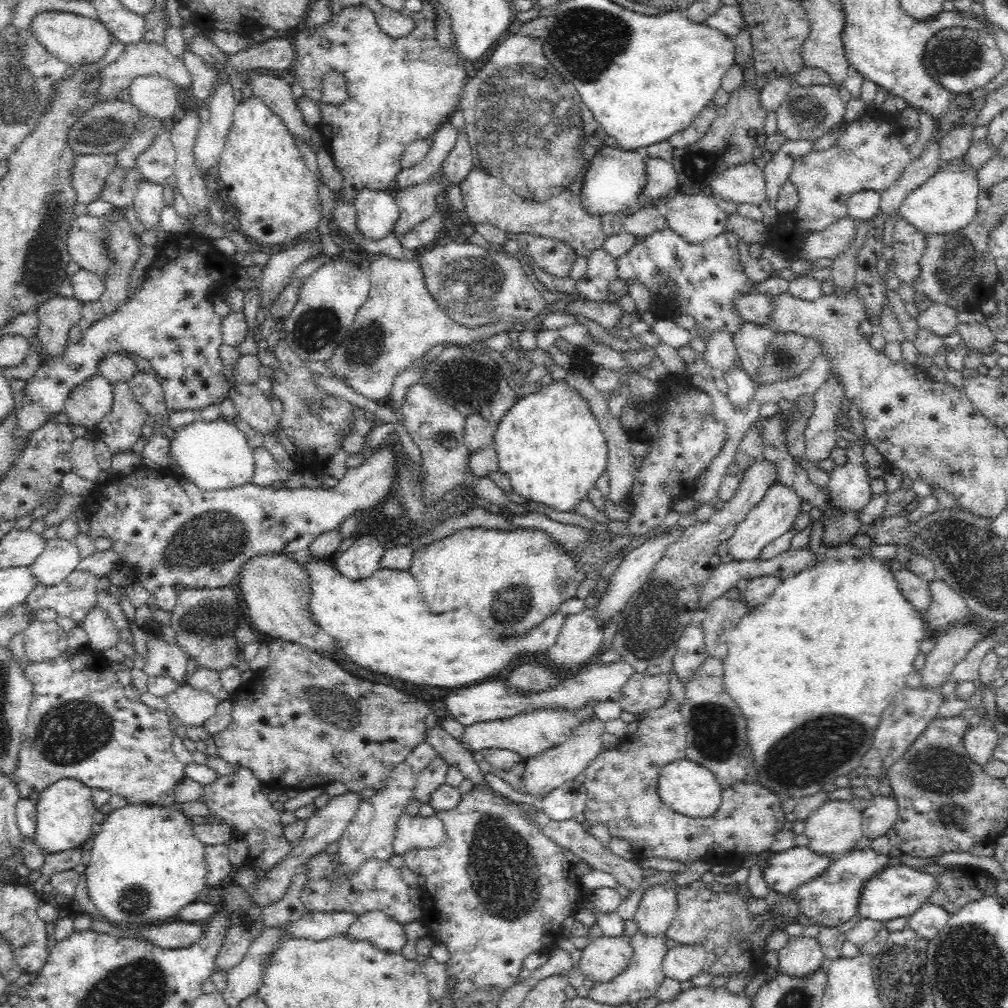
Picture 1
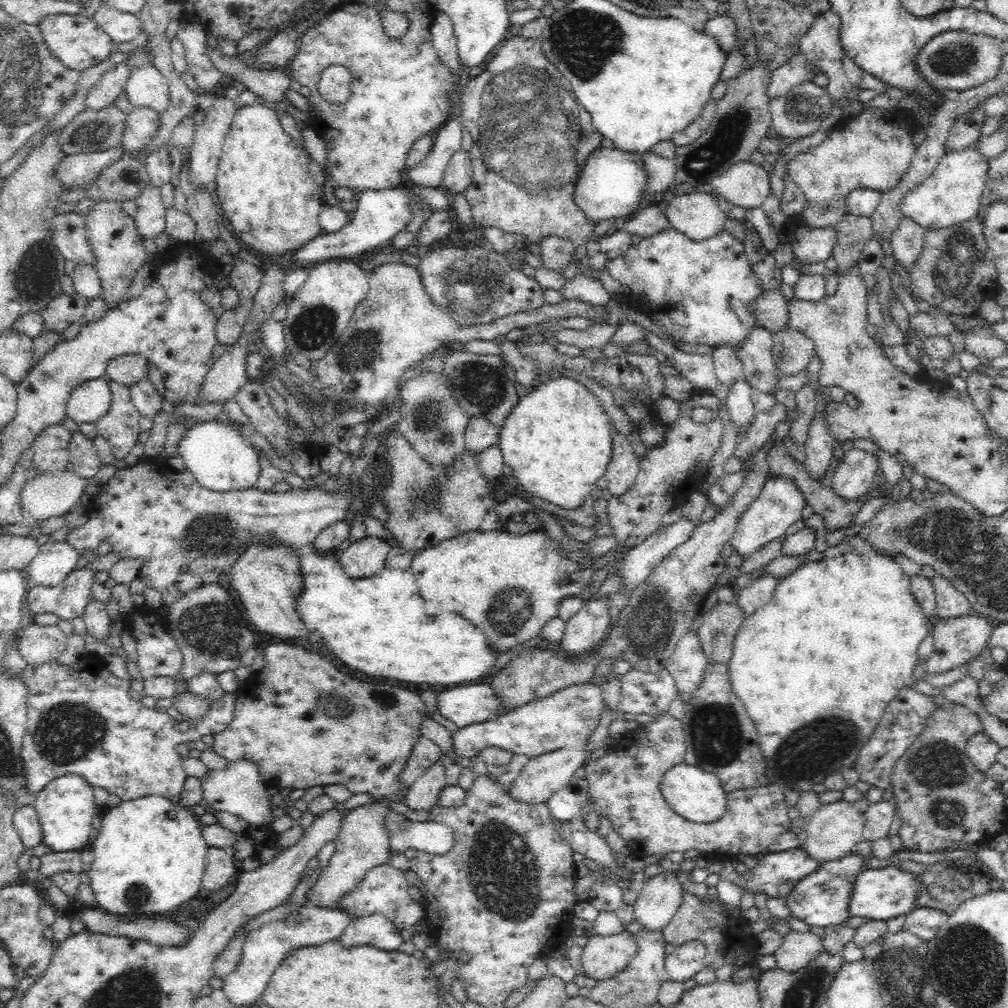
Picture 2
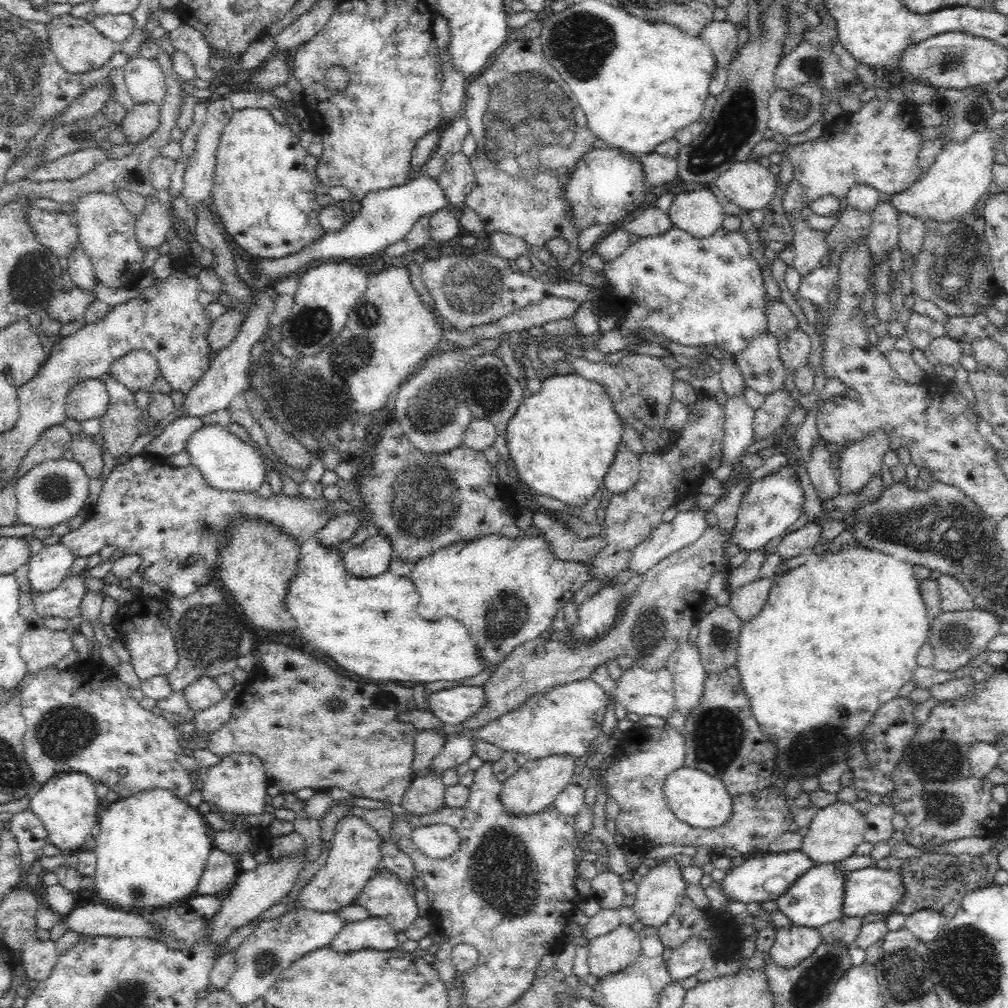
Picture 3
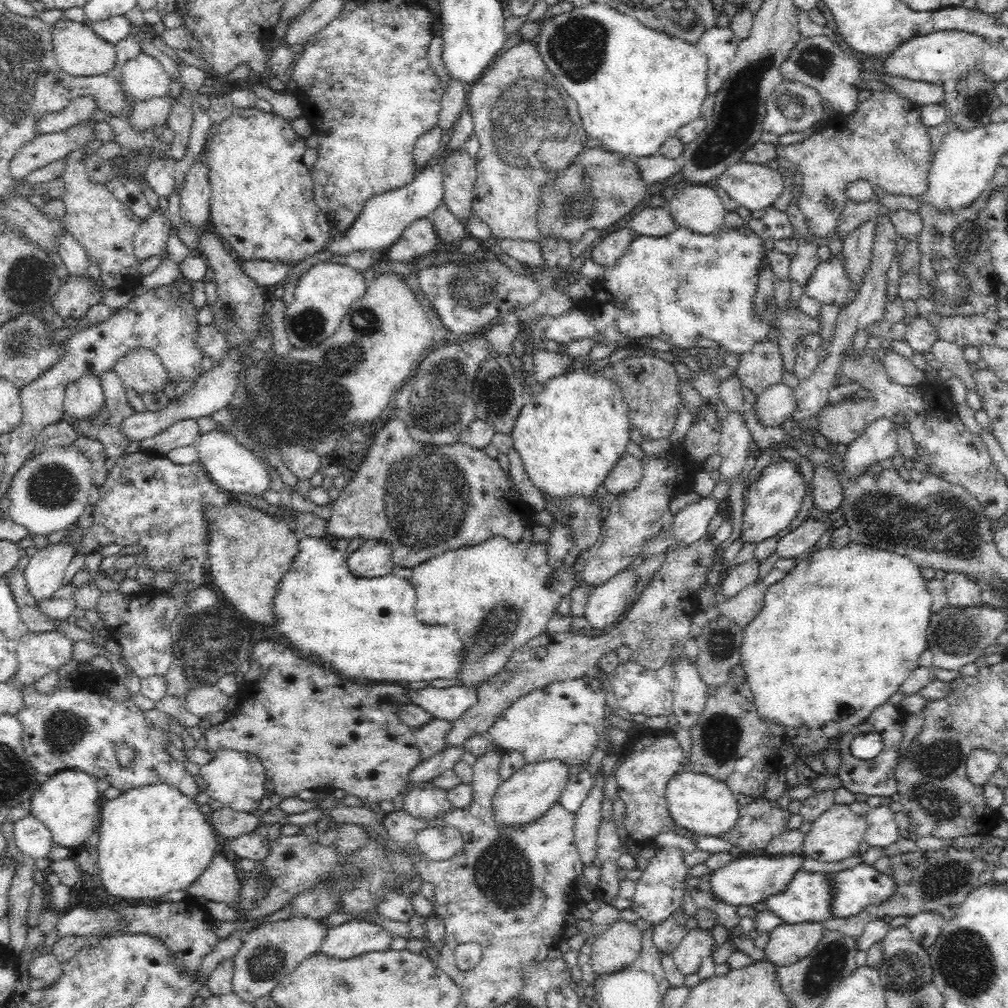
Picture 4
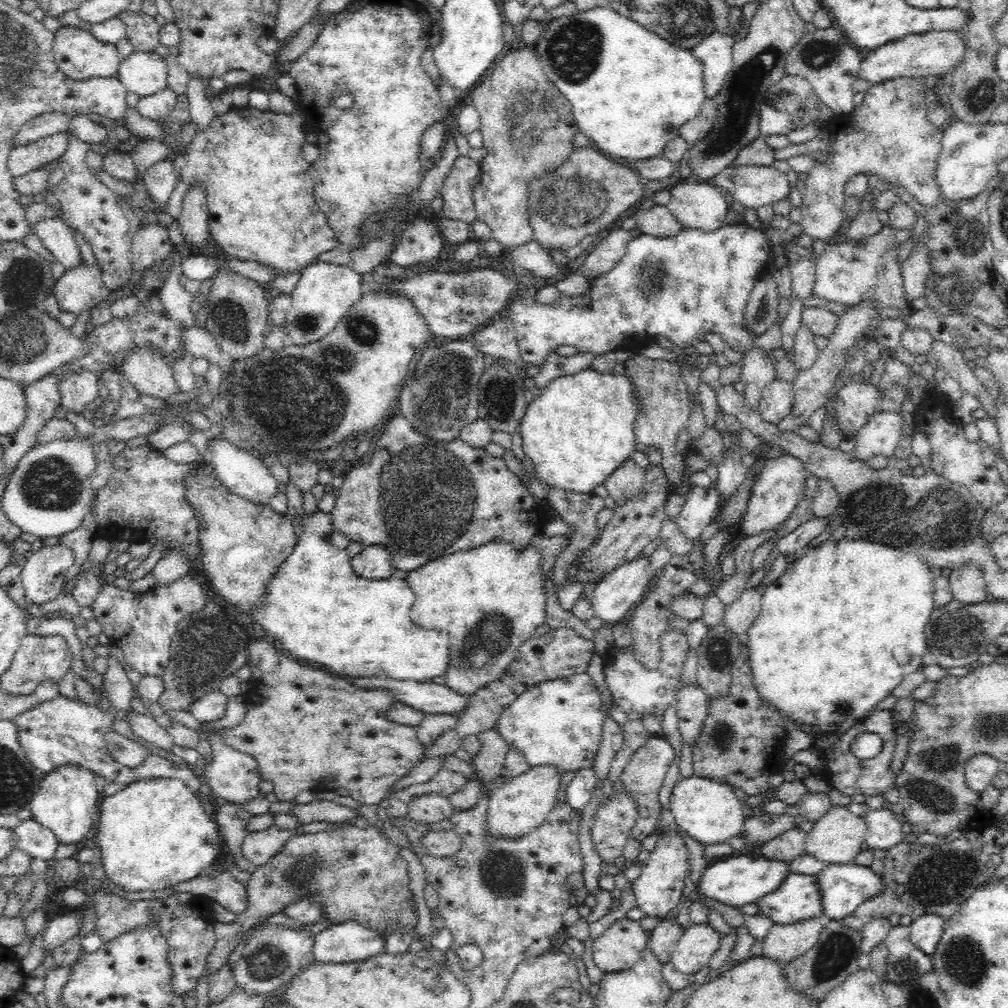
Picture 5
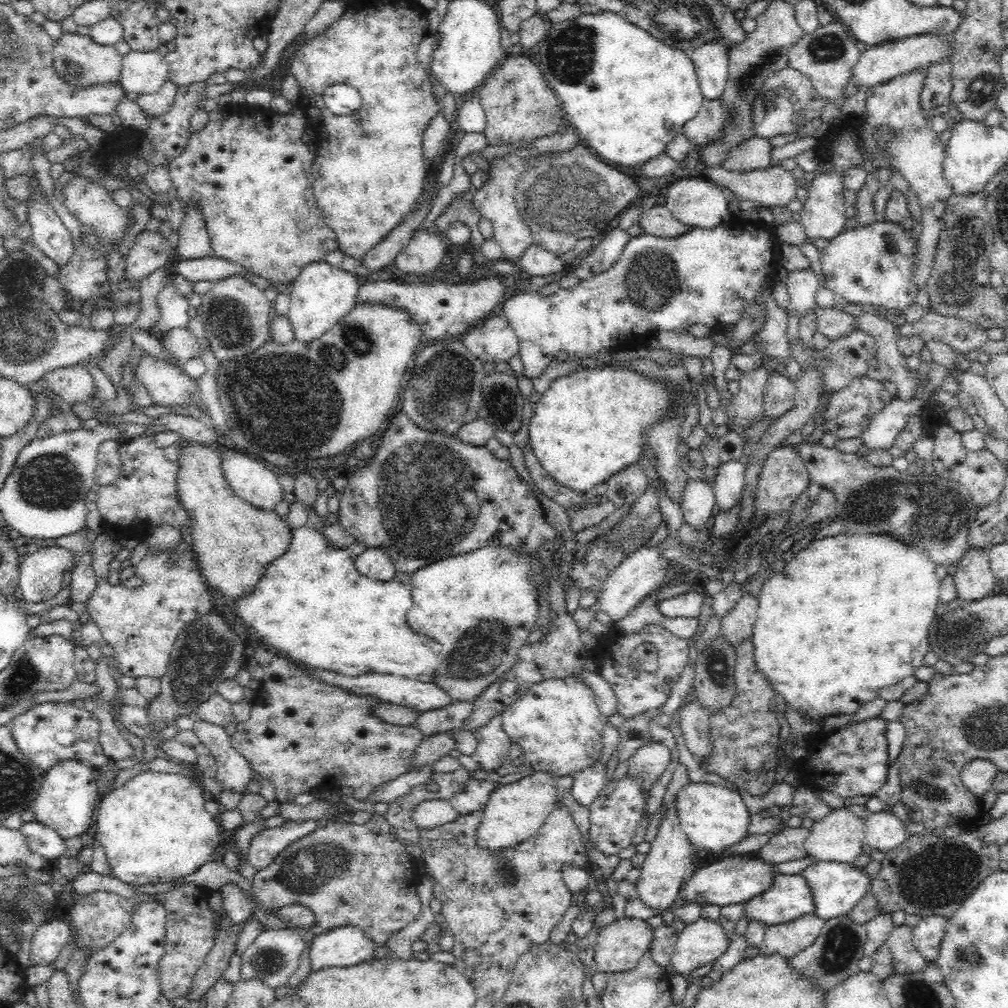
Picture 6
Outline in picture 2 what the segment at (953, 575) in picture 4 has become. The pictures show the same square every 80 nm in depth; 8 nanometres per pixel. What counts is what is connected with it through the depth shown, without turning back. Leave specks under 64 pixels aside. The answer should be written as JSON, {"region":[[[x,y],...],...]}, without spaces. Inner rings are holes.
{"region":[[[934,576],[931,579],[935,592],[935,616],[940,618],[954,618],[973,612],[967,598],[943,576]]]}

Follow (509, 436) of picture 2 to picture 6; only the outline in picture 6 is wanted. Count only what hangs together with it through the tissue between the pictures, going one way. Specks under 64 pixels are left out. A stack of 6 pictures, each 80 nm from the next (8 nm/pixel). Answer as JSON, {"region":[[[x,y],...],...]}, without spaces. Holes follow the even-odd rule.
{"region":[[[609,364],[601,369],[600,367],[596,367],[593,369],[585,368],[576,370],[576,372],[557,378],[550,383],[548,390],[544,392],[539,400],[532,404],[532,417],[528,424],[528,438],[531,451],[540,461],[544,471],[546,471],[546,473],[558,484],[575,491],[590,493],[590,490],[592,490],[594,486],[601,482],[608,481],[612,475],[618,474],[618,472],[620,472],[620,470],[624,470],[624,468],[628,468],[627,466],[629,464],[636,463],[637,460],[643,456],[642,450],[644,447],[647,448],[647,444],[645,444],[645,440],[643,439],[643,432],[648,427],[675,415],[678,405],[682,405],[687,412],[687,405],[692,400],[689,393],[691,388],[690,384],[690,379],[687,377],[686,384],[672,384],[672,386],[669,386],[667,382],[663,382],[663,380],[659,380],[659,378],[653,378],[653,376],[646,376],[645,374],[634,372],[629,368],[612,368]]]}

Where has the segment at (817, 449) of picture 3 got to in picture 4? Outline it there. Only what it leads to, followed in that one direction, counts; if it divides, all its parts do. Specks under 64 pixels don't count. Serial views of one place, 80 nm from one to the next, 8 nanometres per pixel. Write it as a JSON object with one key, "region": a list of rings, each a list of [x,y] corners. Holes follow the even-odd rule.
{"region":[[[816,465],[813,484],[813,502],[821,511],[835,511],[843,501],[842,485],[826,465]]]}

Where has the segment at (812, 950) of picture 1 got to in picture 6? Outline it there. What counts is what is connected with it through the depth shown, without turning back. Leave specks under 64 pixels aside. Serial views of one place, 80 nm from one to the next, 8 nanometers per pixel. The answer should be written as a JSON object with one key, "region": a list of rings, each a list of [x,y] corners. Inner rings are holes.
{"region":[[[808,914],[786,924],[767,927],[764,940],[759,944],[760,955],[780,955],[788,960],[809,948],[825,925],[818,915]]]}

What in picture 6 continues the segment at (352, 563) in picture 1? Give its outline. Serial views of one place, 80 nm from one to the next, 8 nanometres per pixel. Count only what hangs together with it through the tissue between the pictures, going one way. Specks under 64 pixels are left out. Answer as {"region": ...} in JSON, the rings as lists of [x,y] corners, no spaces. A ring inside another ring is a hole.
{"region":[[[367,547],[353,561],[360,574],[374,580],[393,579],[397,571],[393,561],[383,548]]]}

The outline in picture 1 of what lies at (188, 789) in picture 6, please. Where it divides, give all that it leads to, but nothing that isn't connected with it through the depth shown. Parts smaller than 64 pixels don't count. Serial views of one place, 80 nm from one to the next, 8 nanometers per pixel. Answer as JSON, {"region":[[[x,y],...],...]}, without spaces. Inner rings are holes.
{"region":[[[128,804],[125,808],[114,810],[106,816],[105,821],[101,824],[102,831],[93,835],[93,846],[91,849],[90,862],[86,865],[86,886],[88,887],[88,896],[92,900],[92,904],[98,909],[98,915],[102,919],[117,925],[118,927],[140,927],[144,924],[155,924],[162,922],[170,922],[174,920],[174,916],[182,910],[184,906],[196,902],[196,898],[200,896],[200,892],[206,887],[207,868],[205,865],[205,844],[195,837],[192,832],[192,822],[190,818],[184,816],[183,812],[177,805],[164,807],[162,805],[150,804]]]}

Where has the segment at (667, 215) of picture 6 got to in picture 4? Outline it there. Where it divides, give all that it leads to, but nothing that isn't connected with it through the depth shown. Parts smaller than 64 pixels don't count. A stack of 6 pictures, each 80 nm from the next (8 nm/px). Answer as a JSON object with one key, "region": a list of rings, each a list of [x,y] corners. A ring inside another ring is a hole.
{"region":[[[646,208],[631,219],[628,228],[640,236],[666,237],[678,226],[667,208]]]}

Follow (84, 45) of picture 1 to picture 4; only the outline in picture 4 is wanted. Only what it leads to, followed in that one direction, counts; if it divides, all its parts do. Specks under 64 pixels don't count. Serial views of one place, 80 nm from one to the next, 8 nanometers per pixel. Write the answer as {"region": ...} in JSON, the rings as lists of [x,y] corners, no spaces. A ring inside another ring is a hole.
{"region":[[[62,16],[51,28],[53,53],[59,67],[70,76],[94,76],[104,73],[113,73],[115,69],[115,44],[96,35],[90,25],[64,19]]]}

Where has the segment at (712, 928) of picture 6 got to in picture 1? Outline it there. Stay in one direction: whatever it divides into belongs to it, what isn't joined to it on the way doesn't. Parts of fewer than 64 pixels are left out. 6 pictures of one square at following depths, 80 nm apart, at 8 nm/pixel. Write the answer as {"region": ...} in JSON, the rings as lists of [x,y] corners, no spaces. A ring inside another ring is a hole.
{"region":[[[685,944],[670,948],[661,964],[665,977],[684,982],[703,972],[707,960],[706,950],[702,945]]]}

